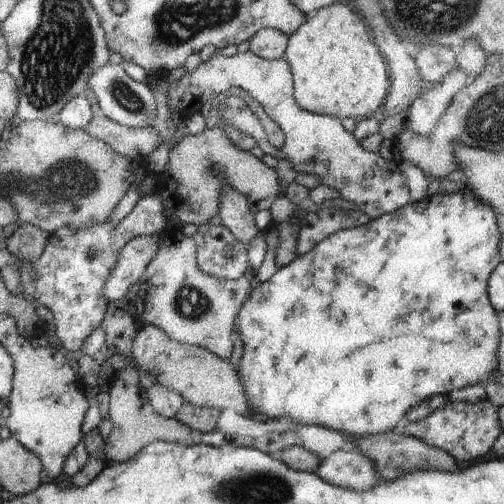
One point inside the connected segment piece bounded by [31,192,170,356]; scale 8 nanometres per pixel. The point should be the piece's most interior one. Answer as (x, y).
(70, 279)

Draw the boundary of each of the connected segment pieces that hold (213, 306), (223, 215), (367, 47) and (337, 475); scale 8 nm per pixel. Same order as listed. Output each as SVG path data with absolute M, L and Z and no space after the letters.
M167 232L167 237L163 238L159 254L147 268L146 275L140 281L135 303L139 304L139 319L143 325L153 325L161 328L171 340L185 345L196 346L197 348L207 349L207 352L214 353L215 356L222 357L223 360L229 359L232 349L232 332L234 330L235 316L238 316L241 307L249 294L249 282L241 275L233 280L219 280L218 277L211 276L203 272L197 264L197 245L195 239L183 237L182 240L169 238L173 236Z
M225 188L219 192L219 214L221 222L235 240L251 246L251 240L260 231L255 226L247 201L233 188Z
M341 1L316 10L288 36L283 53L291 76L296 105L303 110L318 115L329 115L336 119L352 118L356 120L369 117L377 106L384 102L390 87L386 61L380 50L369 40L365 26L359 20L359 14L353 13Z
M336 450L327 458L319 460L319 466L314 473L331 486L355 492L371 490L378 481L371 460L359 451Z

